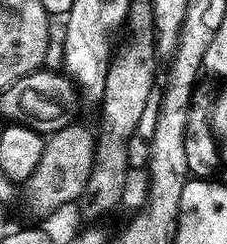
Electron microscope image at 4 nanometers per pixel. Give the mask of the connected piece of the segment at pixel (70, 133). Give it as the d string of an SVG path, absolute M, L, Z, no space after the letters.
M76 124L64 126L59 132L45 138L43 156L39 156L39 164L35 172L23 184L25 190L25 206L37 218L45 218L56 210L64 208L68 202L80 199L85 193L85 185L91 176L93 167L94 135Z

